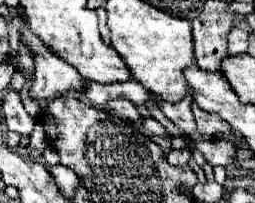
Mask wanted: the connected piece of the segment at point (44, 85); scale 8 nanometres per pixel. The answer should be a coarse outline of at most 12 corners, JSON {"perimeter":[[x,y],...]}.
{"perimeter":[[28,29],[34,53],[30,97],[54,99],[84,91],[86,79]]}

